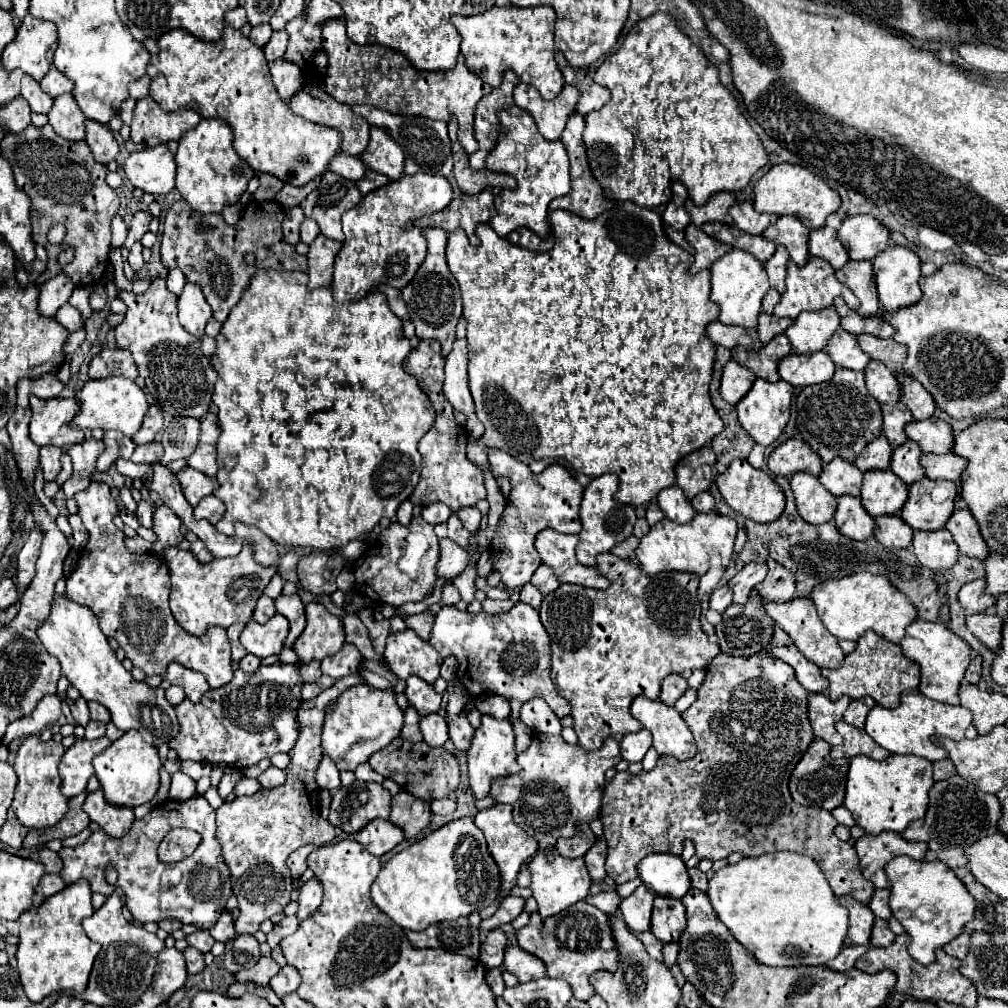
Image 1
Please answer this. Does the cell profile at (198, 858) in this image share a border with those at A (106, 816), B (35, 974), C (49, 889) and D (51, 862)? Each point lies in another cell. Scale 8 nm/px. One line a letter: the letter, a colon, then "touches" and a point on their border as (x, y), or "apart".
A: touches (121, 836)
B: touches (85, 881)
C: touches (63, 879)
D: touches (61, 861)

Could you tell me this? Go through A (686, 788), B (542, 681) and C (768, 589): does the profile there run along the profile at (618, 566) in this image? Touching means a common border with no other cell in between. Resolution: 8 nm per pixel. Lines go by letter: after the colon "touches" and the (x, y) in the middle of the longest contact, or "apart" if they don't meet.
A: touches (712, 660)
B: touches (551, 663)
C: apart

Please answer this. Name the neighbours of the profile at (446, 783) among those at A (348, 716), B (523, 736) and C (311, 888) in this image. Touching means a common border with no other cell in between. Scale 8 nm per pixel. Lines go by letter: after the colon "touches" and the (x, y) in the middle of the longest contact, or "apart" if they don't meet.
A: touches (383, 746)
B: apart
C: apart

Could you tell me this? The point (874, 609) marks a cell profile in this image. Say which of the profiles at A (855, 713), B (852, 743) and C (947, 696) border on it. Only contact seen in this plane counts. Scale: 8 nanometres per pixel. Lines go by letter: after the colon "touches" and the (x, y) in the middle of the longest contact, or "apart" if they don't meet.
A: apart
B: apart
C: touches (905, 628)

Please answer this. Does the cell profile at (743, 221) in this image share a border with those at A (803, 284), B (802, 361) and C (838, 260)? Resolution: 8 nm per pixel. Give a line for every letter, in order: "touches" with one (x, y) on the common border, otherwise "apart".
A: apart
B: apart
C: apart

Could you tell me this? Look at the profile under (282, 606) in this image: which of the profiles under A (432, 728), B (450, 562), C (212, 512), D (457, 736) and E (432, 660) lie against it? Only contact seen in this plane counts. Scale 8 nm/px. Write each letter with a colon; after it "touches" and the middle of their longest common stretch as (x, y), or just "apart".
A: apart
B: apart
C: apart
D: apart
E: apart

